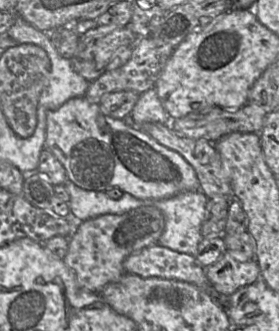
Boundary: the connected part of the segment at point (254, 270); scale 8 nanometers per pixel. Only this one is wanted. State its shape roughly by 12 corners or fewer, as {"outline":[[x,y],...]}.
{"outline":[[228,252],[204,271],[215,293],[228,299],[261,278],[256,260]]}

